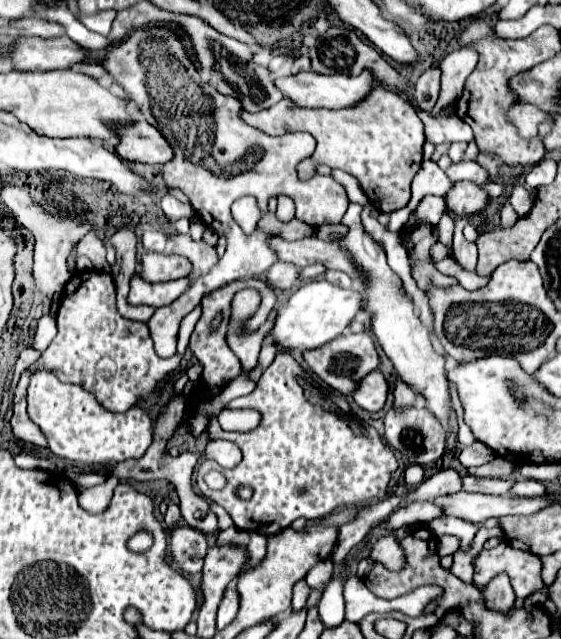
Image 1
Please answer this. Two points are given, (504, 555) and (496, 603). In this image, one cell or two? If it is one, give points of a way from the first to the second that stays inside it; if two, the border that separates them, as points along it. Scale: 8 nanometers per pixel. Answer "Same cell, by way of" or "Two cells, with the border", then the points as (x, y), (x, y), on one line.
Two cells, with the border (489, 583), (497, 575), (506, 573), (510, 577), (510, 582), (518, 601)

